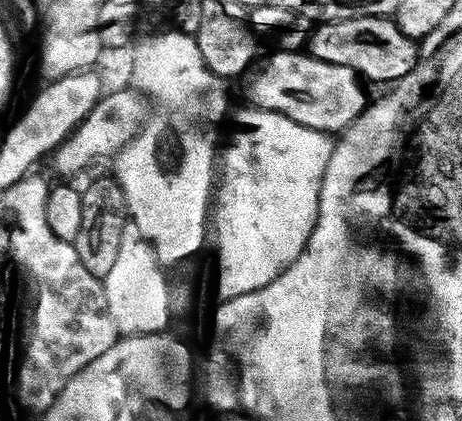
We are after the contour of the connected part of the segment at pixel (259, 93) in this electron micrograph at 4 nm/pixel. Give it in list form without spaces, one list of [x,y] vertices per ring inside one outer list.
[[[275,49],[273,53],[262,67],[258,66],[249,75],[250,83],[246,86],[249,105],[283,114],[296,120],[296,124],[304,124],[304,128],[320,130],[331,136],[341,135],[362,117],[368,97],[362,87],[363,79],[355,70],[344,68],[344,64],[316,60],[302,50]]]

